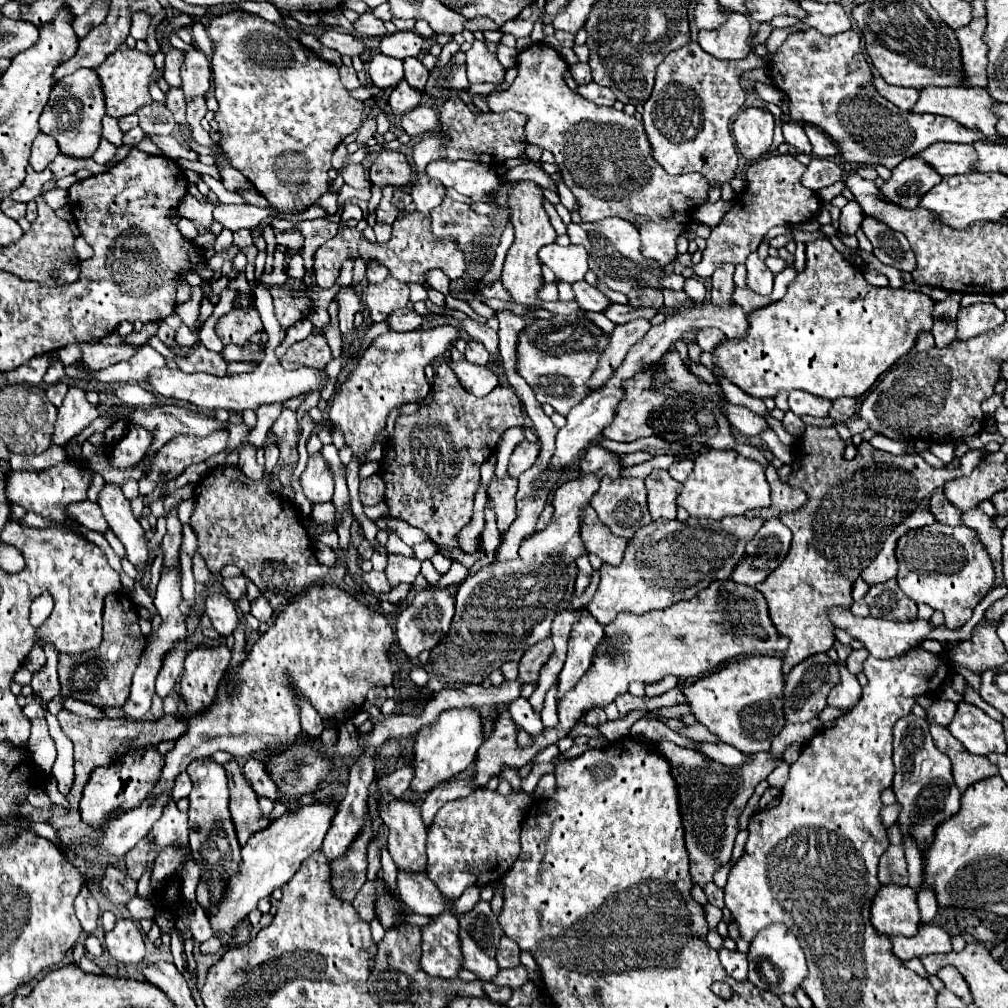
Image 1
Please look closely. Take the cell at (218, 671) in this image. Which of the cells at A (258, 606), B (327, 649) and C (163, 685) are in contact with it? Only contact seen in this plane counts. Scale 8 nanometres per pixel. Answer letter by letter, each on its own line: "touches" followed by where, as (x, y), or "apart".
A: apart
B: touches (212, 701)
C: touches (182, 670)

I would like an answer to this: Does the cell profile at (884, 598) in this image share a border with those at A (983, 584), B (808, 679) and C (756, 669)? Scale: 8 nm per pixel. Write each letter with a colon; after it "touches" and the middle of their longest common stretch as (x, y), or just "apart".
A: touches (904, 592)
B: apart
C: apart

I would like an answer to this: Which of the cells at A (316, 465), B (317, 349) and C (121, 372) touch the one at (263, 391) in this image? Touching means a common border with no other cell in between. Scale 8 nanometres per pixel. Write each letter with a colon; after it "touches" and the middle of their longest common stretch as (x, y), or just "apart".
A: apart
B: touches (299, 367)
C: touches (153, 370)

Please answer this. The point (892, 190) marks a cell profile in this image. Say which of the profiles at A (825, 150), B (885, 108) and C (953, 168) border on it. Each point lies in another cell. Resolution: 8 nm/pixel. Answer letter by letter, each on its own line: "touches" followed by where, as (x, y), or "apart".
A: apart
B: touches (904, 159)
C: touches (929, 165)

